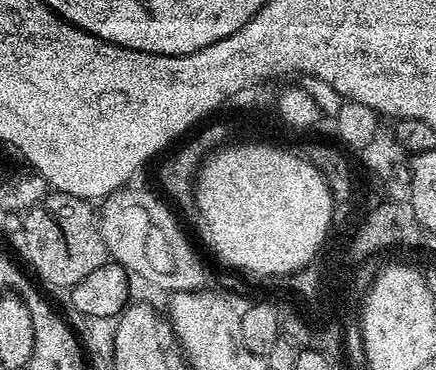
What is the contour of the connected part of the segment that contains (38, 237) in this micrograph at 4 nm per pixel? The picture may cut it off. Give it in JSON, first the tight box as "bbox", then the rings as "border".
{"bbox":[20,192,107,290],"border":[[[66,192],[46,194],[33,208],[24,213],[20,234],[20,247],[25,247],[29,264],[49,284],[71,290],[91,270],[107,263],[104,240],[98,228],[98,217],[93,214],[94,205]]]}

